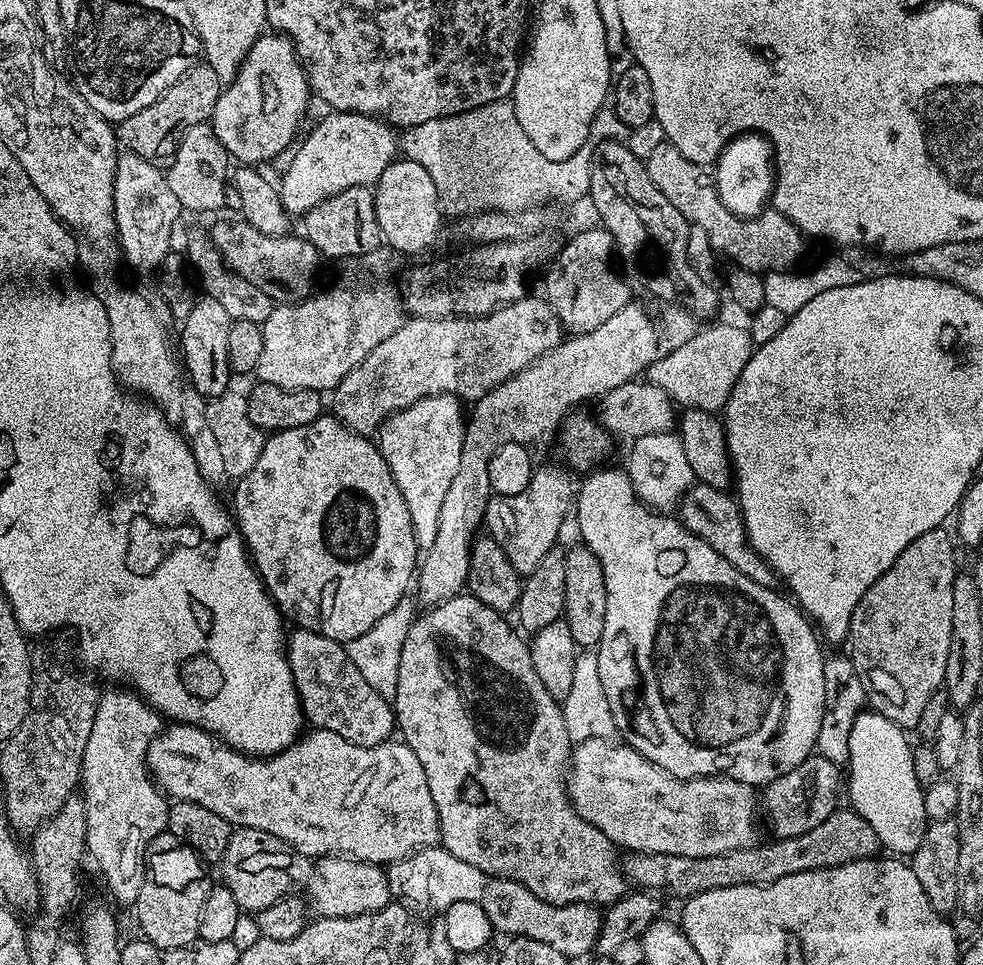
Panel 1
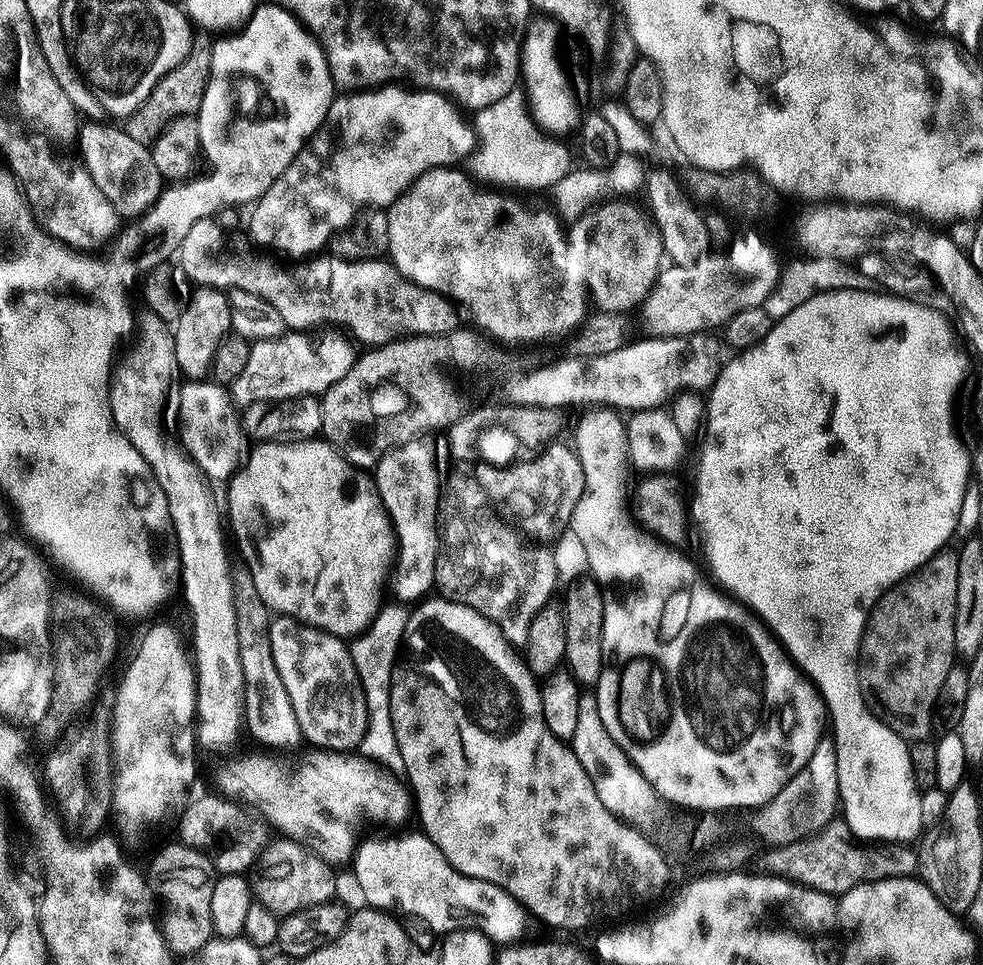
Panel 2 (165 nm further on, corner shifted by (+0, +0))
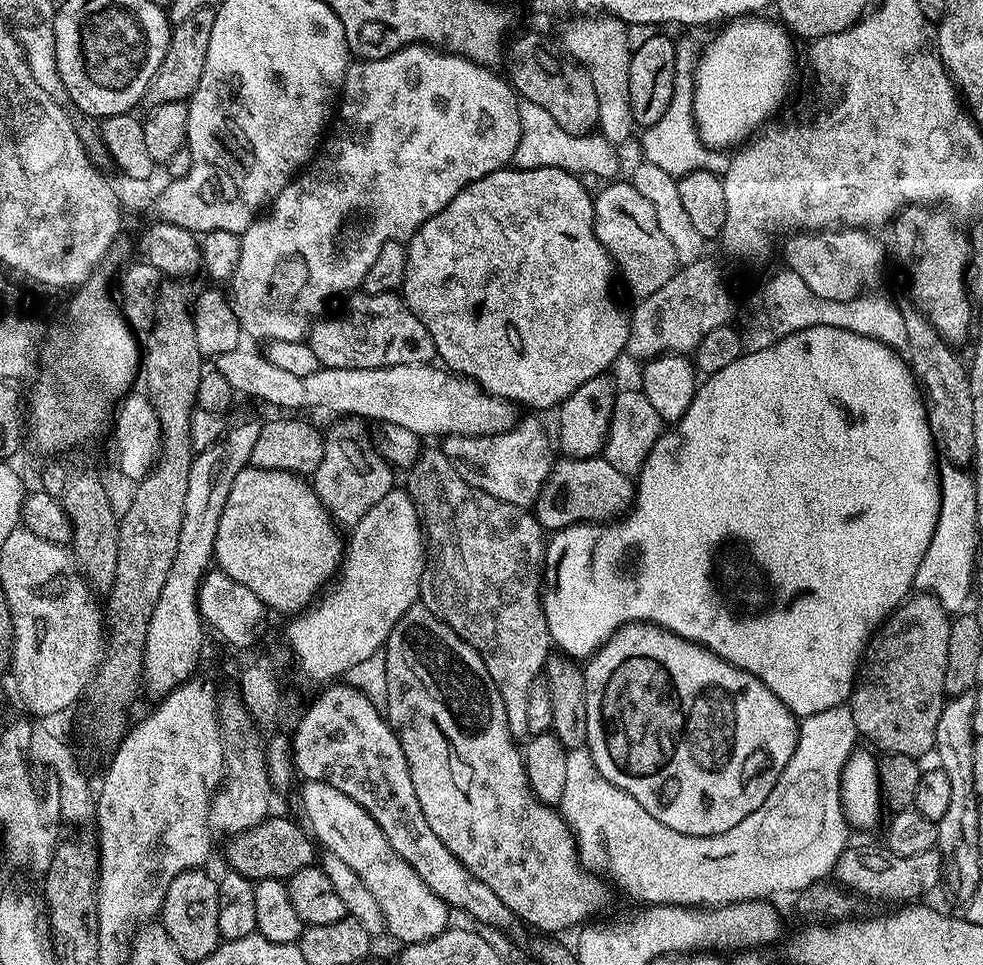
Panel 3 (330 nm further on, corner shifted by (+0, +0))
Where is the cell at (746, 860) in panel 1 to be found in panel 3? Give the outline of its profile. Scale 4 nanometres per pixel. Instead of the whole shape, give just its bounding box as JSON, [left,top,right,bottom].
[834,847,944,902]

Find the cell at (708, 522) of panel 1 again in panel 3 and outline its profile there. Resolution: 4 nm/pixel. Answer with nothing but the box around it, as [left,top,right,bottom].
[534,455,633,530]

